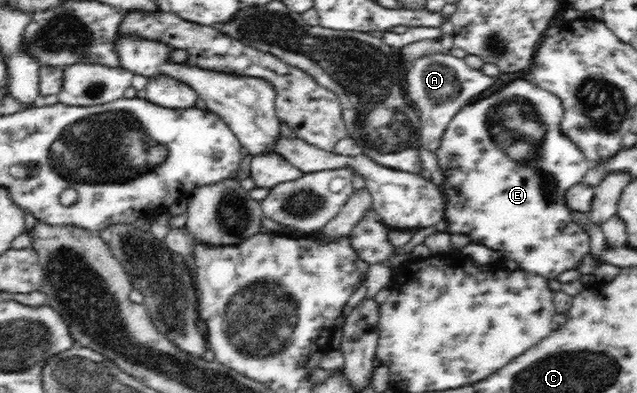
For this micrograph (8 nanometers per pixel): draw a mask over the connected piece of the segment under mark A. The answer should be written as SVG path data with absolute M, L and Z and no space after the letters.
M444 52L420 56L406 70L406 97L410 106L414 107L420 117L421 146L434 153L439 148L445 134L444 130L450 124L451 118L454 118L454 114L462 106L478 102L482 94L490 94L490 90L494 90L494 84L496 84L496 78L486 76L484 72L480 72L480 69L470 68L463 57L457 58Z

